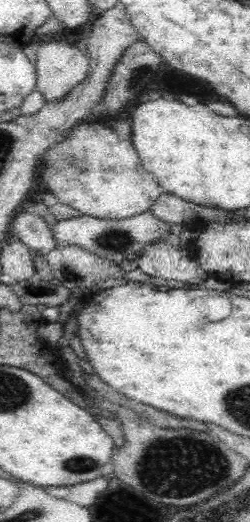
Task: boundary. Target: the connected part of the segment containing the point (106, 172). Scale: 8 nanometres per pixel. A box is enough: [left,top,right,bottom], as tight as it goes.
[39,119,164,220]

